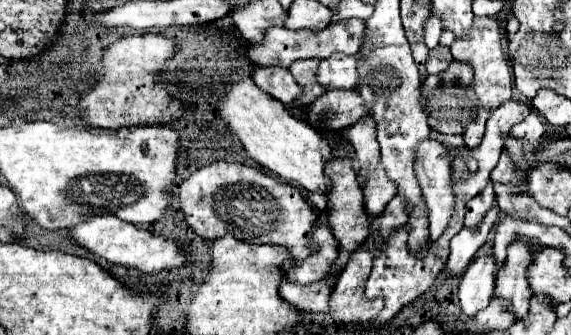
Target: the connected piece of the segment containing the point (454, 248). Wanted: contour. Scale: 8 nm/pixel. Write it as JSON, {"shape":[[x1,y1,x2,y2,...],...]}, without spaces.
{"shape":[[495,202,495,206,477,224,477,228,463,228,459,234,455,234,455,238,451,240,451,254,447,260,447,270,451,272,451,276,463,274,463,270,471,264,477,250,487,242,489,230,497,222,497,218,499,218,499,206]]}

